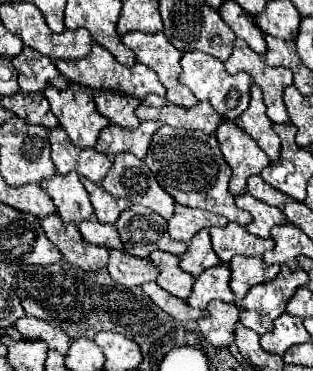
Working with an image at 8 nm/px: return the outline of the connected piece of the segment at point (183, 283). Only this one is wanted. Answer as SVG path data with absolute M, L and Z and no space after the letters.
M154 251L150 255L150 259L160 269L160 275L158 275L156 283L164 291L168 291L168 293L172 293L172 295L176 295L180 299L188 299L190 293L192 293L194 277L180 269L180 257L164 253L164 251Z

